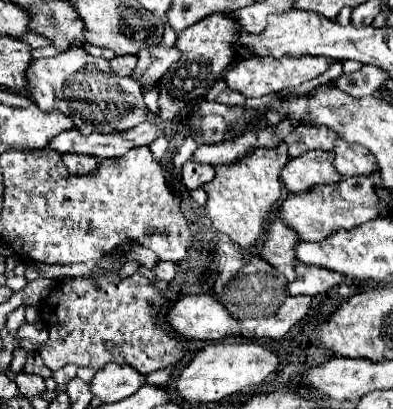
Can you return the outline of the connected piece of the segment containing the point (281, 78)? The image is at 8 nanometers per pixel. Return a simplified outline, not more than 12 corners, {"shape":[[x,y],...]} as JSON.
{"shape":[[250,55],[226,71],[246,99],[298,87],[328,59]]}

